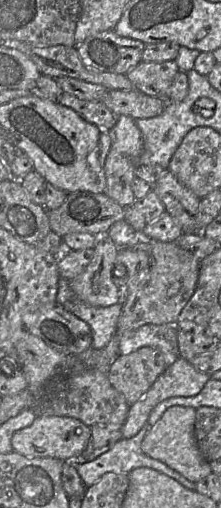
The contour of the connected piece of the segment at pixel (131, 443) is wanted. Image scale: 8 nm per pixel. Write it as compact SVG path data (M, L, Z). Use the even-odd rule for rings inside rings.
M151 426L143 427L131 438L121 438L107 452L93 461L76 464L76 471L84 485L89 487L95 484L106 473L129 474L134 469L146 467L175 479L187 489L196 490L195 482L142 452L141 442L149 427Z

